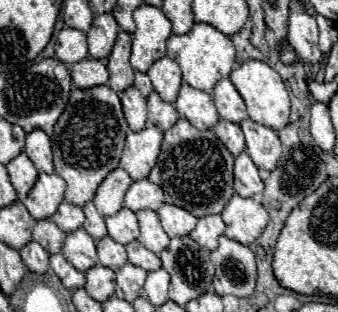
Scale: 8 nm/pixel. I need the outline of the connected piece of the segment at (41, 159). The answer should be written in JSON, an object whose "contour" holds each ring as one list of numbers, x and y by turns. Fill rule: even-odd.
{"contour":[[42,130,30,132,26,136,26,148,24,148,24,152,34,162,34,166,38,168,38,172,54,174,52,148,50,148,50,138,46,136,46,132,42,132]]}

